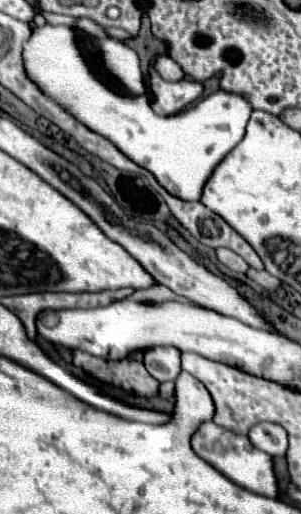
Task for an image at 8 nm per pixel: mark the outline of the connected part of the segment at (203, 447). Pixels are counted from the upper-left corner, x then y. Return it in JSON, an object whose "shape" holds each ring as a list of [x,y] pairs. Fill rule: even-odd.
{"shape":[[[206,422],[192,436],[192,448],[202,460],[212,464],[220,474],[224,474],[228,480],[232,480],[240,488],[246,488],[248,492],[268,496],[268,498],[278,496],[278,484],[276,484],[274,468],[272,468],[272,458],[262,454],[260,450],[254,450],[254,446],[250,446],[248,436],[238,436],[238,434],[232,434],[230,430],[222,430],[214,422]]]}

